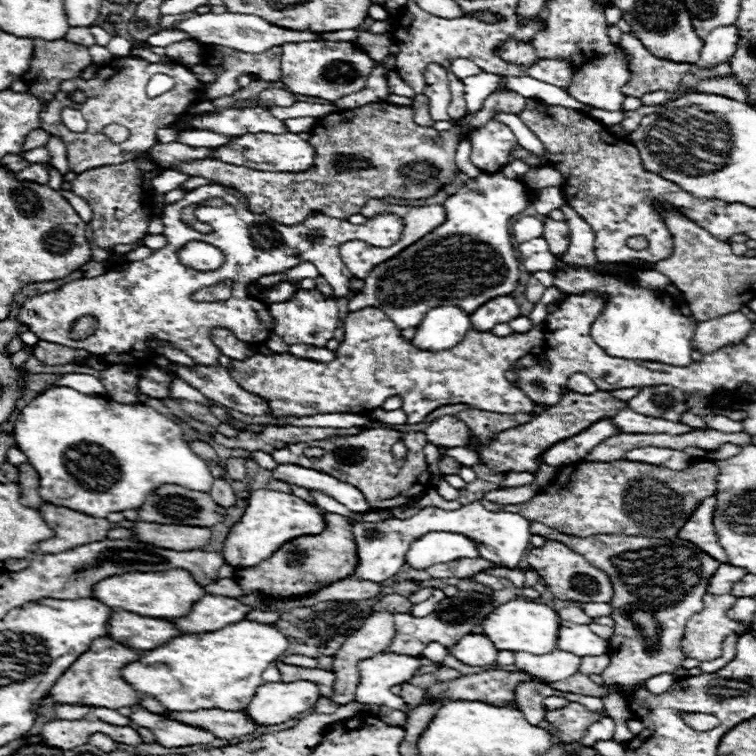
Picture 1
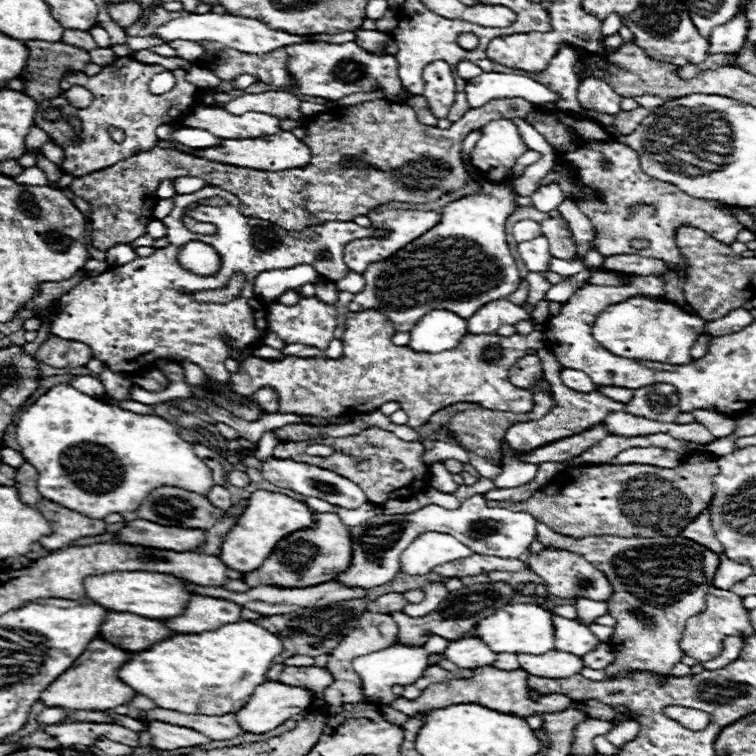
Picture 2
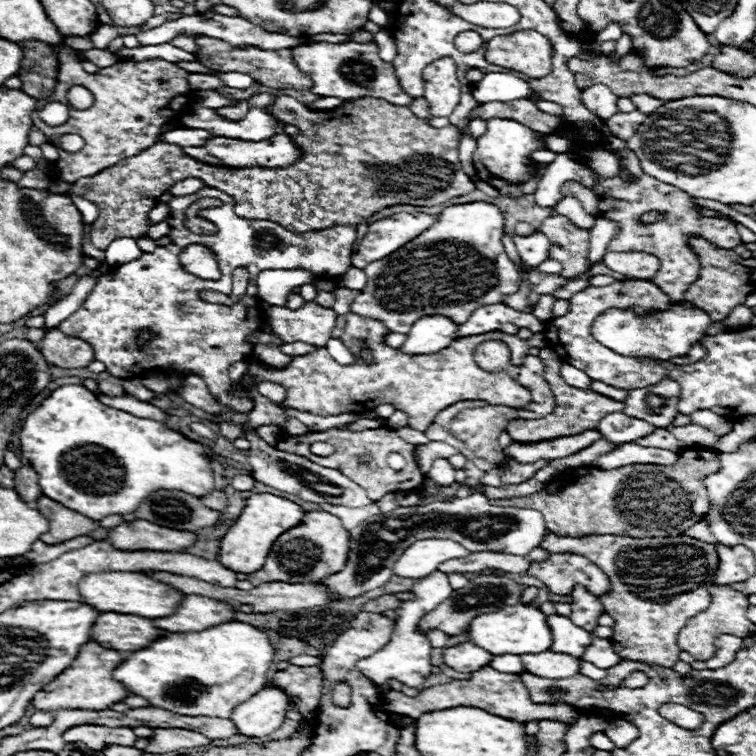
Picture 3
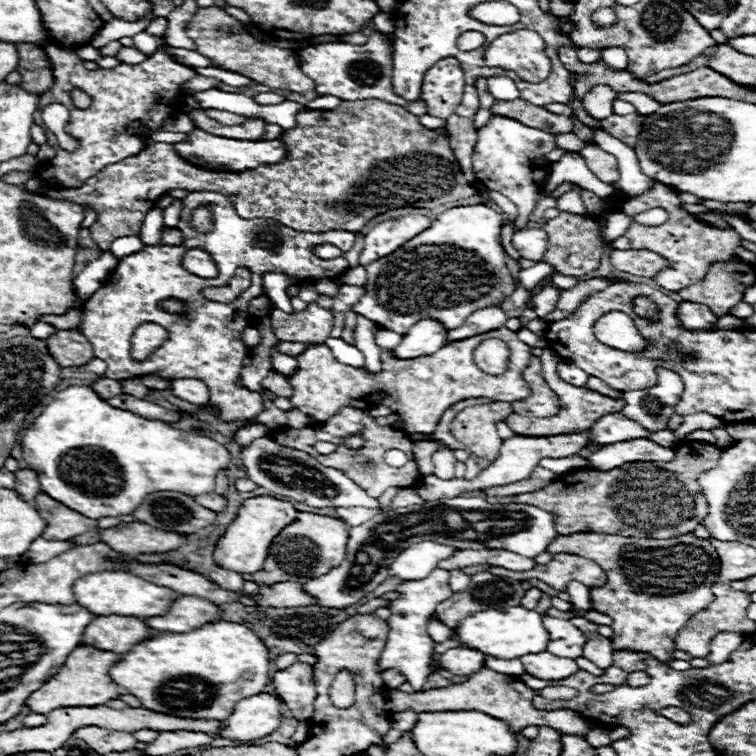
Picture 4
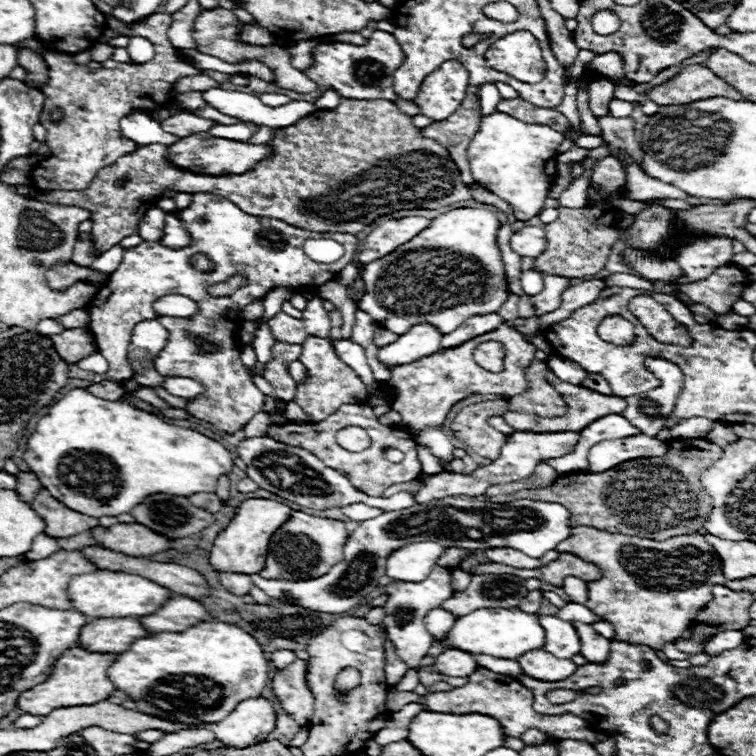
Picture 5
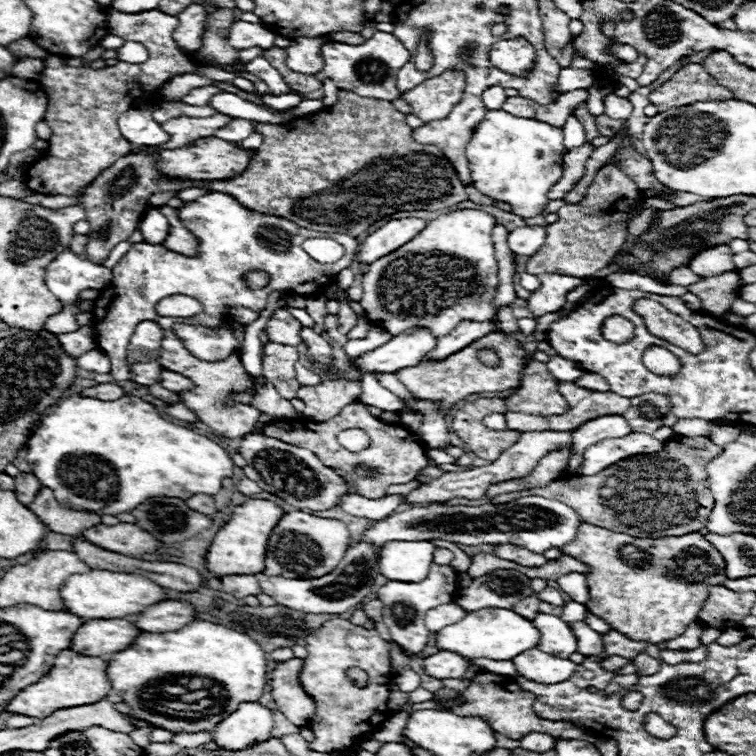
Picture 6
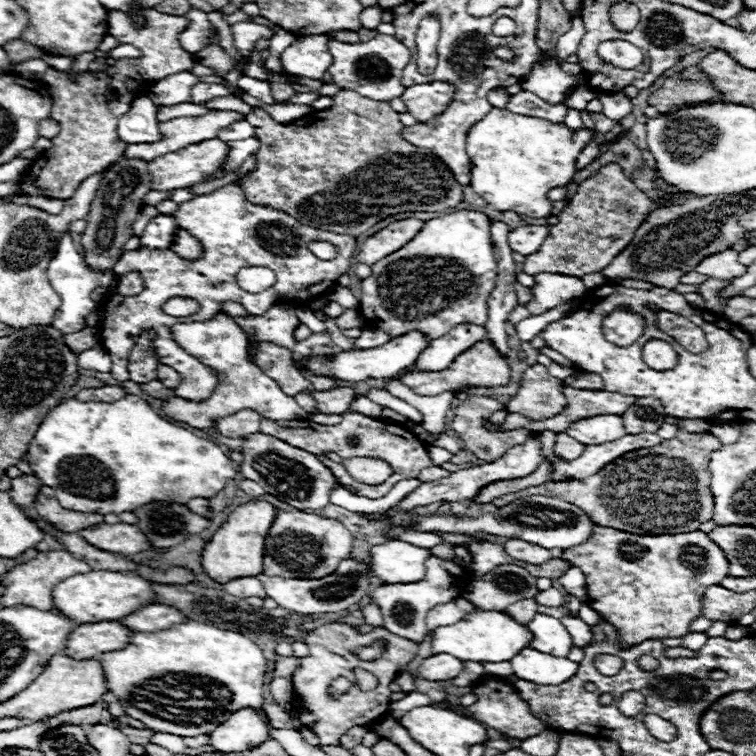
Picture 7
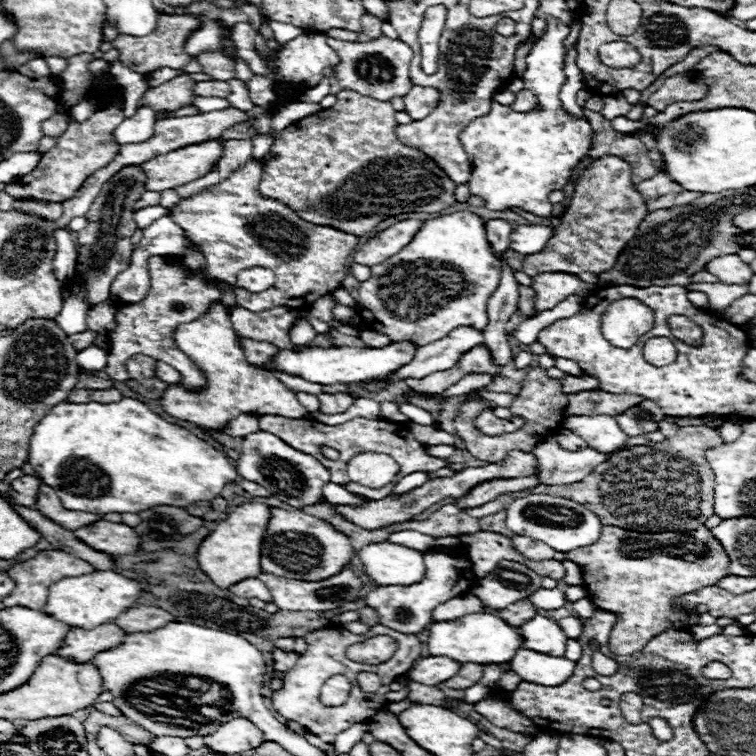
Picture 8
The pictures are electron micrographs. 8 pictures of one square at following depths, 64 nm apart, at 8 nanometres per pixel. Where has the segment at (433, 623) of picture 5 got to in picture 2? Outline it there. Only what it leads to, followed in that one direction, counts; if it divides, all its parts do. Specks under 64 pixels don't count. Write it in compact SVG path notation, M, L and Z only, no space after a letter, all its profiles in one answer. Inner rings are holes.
M430 636L430 640L426 642L426 652L430 652L430 654L444 654L446 646L448 646L448 642L444 638Z

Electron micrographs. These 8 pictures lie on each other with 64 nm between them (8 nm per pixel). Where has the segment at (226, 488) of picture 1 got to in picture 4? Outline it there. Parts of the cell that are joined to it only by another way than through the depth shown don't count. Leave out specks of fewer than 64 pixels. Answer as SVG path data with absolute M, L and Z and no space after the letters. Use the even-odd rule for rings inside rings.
M210 492L210 494L202 494L202 496L196 496L196 502L202 504L204 508L210 508L212 512L222 512L226 508L226 498L216 494L216 492Z

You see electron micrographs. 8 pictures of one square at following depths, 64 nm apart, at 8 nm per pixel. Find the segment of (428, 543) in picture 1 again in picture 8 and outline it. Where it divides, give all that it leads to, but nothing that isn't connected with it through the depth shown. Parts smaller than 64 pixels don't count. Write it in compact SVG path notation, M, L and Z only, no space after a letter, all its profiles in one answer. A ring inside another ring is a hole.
M368 544L360 550L360 560L364 572L380 586L408 586L424 576L424 552L402 544Z

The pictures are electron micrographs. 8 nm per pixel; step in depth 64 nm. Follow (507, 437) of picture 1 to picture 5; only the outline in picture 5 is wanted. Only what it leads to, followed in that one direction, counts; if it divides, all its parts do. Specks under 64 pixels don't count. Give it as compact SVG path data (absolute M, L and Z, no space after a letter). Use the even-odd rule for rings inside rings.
M550 366L546 370L546 378L554 386L554 390L558 390L558 394L566 400L566 404L568 404L566 414L558 416L558 418L540 418L540 416L518 416L518 412L508 412L504 416L504 420L514 430L520 430L520 432L580 432L582 428L586 428L586 424L590 424L590 420L598 420L598 418L602 418L602 416L606 416L610 412L622 412L626 408L626 400L624 398L604 396L604 394L598 394L594 390L562 382L560 378L556 378L556 374L550 370Z

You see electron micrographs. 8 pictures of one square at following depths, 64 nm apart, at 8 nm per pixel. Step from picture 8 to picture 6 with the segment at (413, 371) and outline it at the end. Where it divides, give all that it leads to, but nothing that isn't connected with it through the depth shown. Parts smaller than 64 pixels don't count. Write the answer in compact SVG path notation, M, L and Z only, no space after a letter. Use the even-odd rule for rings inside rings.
M466 320L466 322L460 322L450 334L446 336L440 336L438 338L438 344L432 352L428 352L424 356L424 360L442 360L458 350L462 350L464 346L468 346L470 342L490 334L494 330L494 320L484 320L484 322L474 322L474 320Z

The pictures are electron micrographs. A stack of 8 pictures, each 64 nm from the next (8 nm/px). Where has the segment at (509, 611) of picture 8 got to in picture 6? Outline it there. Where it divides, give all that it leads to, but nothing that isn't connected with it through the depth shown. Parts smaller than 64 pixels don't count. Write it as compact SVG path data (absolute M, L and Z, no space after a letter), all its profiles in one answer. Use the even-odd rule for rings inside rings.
M528 596L528 598L520 600L512 610L514 610L514 612L518 612L520 616L524 616L524 618L532 620L532 618L538 614L538 604L540 604L538 596Z

